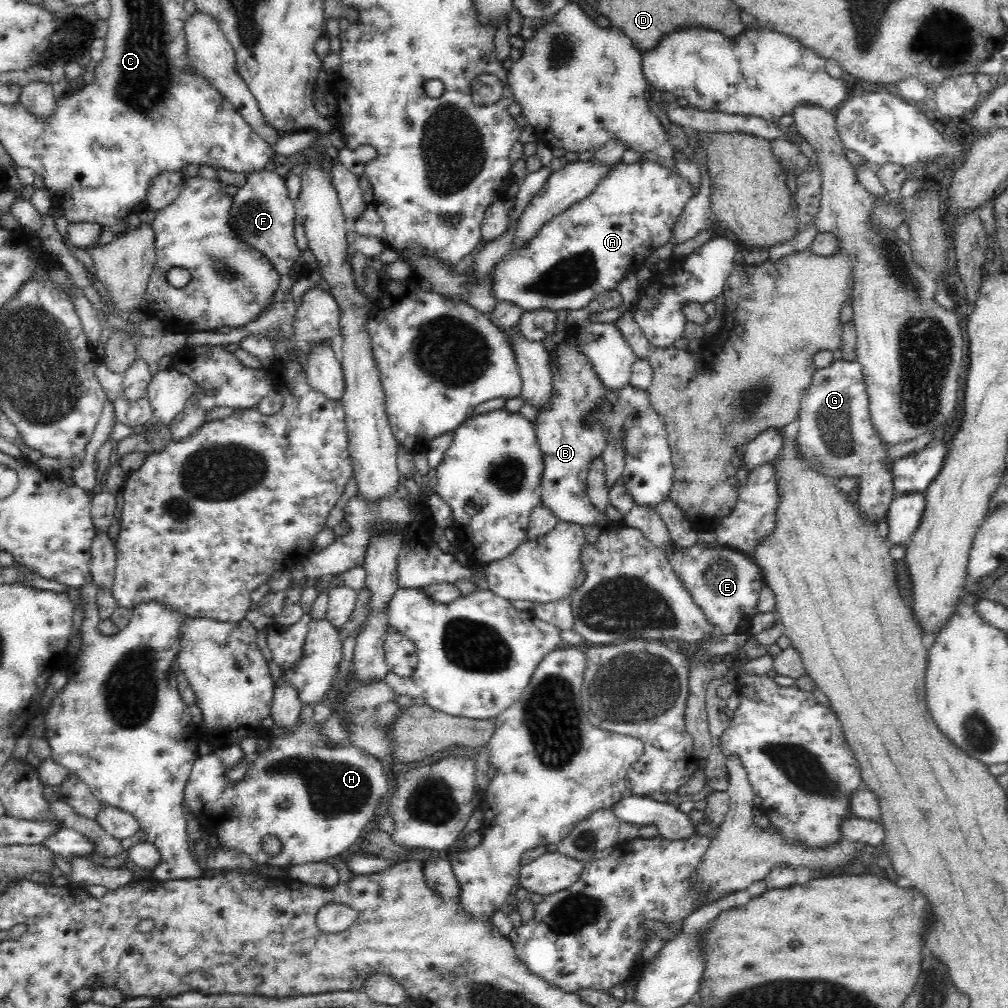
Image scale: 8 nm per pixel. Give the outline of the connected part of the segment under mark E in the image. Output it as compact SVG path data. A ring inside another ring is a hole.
M634 504L630 512L623 516L623 521L626 526L642 531L647 540L666 555L680 583L689 591L706 619L723 634L748 631L751 618L757 614L757 603L764 588L762 570L749 554L720 545L700 547L694 544L688 548L673 546L670 531L654 506Z

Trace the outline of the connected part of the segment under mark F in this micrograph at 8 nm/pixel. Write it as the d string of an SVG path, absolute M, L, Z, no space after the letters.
M262 170L246 176L246 183L232 197L228 226L233 236L262 253L276 273L290 277L293 283L300 281L309 266L295 238L295 204L289 197L286 178L274 171Z

